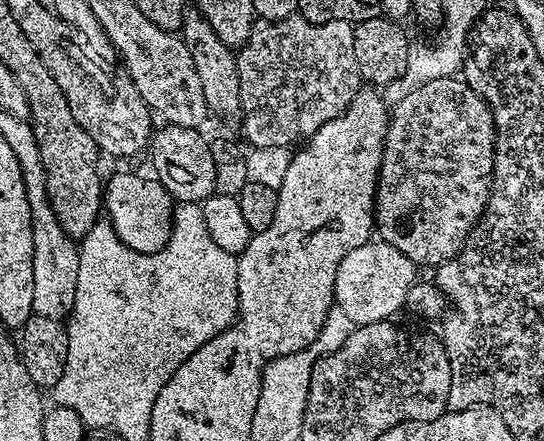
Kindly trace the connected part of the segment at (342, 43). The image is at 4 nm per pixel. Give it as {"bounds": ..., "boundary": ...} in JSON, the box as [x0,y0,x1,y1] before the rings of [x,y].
{"bounds":[236,17,364,149],"boundary":[[[288,17],[284,18],[282,21],[262,23],[250,32],[250,37],[246,40],[246,44],[237,50],[236,58],[239,75],[239,93],[240,99],[242,100],[240,114],[242,133],[246,136],[247,142],[245,141],[245,144],[255,149],[280,147],[282,145],[294,147],[299,143],[305,142],[316,131],[320,131],[320,127],[324,127],[326,123],[340,116],[352,103],[352,99],[356,99],[358,90],[363,88],[364,85],[362,72],[358,70],[358,64],[356,63],[356,51],[354,50],[354,26],[351,25],[349,21],[329,21],[323,25],[317,25],[316,23],[308,23],[308,19],[304,19],[303,17],[301,17],[299,21],[292,21]]]}

